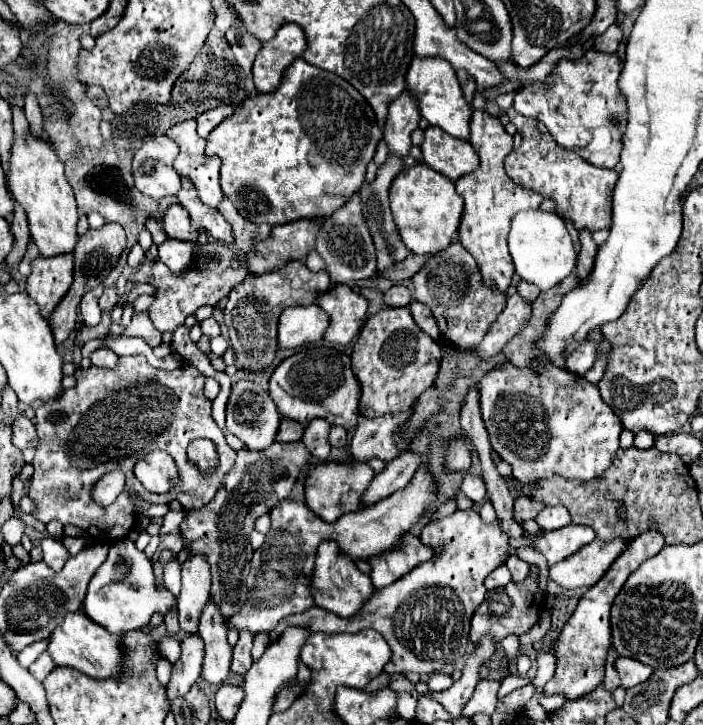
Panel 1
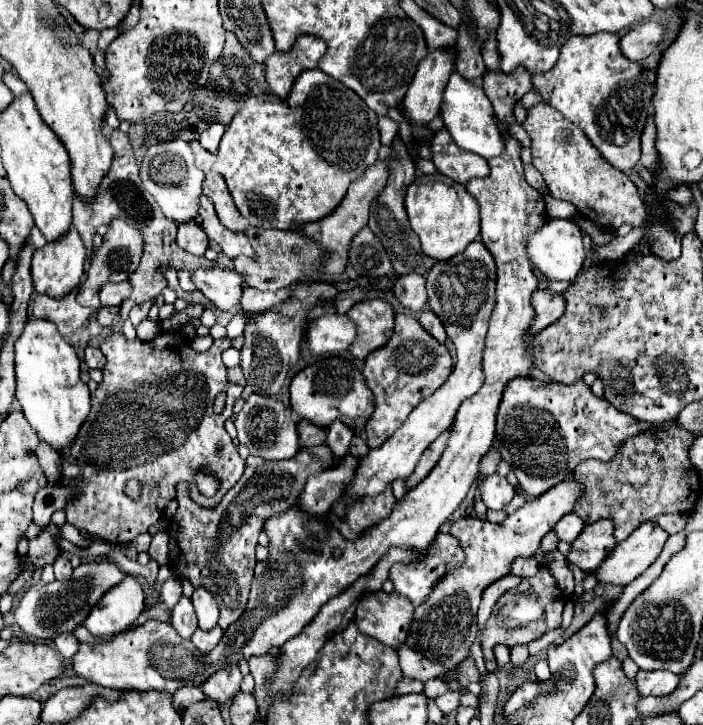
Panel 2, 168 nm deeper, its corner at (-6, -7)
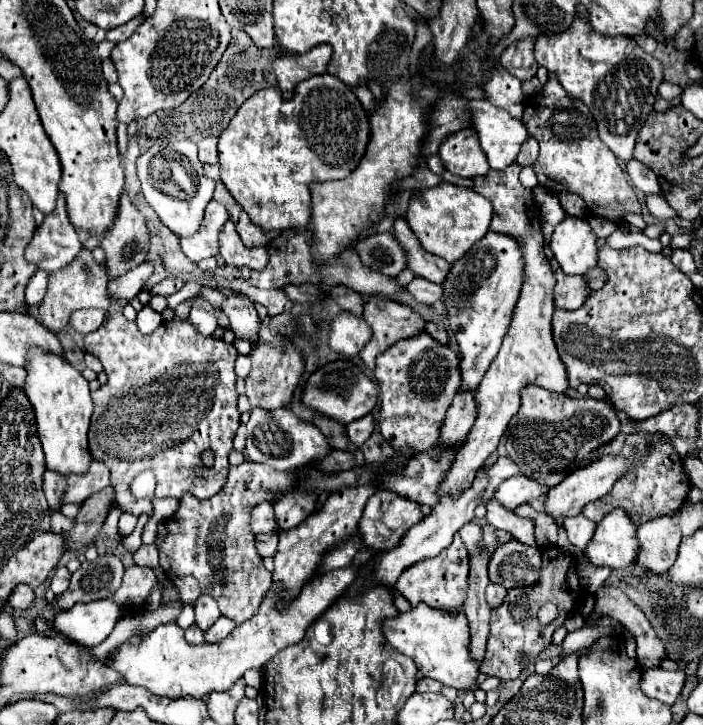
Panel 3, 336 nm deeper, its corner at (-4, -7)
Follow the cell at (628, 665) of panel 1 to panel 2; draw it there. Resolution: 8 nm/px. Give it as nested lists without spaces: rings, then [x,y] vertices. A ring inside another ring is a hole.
[[[638,671],[638,675],[636,675],[638,693],[644,697],[668,695],[670,691],[676,689],[678,681],[680,681],[680,677],[672,675],[670,671]]]

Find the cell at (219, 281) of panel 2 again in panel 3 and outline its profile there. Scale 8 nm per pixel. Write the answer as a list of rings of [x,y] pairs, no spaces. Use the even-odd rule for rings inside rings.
[[[226,297],[222,311],[230,319],[230,327],[236,337],[246,339],[250,343],[258,341],[258,329],[262,325],[252,301],[240,299],[240,297]]]

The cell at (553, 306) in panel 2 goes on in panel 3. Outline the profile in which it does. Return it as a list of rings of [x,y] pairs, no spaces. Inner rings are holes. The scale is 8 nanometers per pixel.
[[[556,269],[556,289],[554,289],[556,307],[580,309],[588,295],[590,287],[586,275],[566,275],[564,271]]]

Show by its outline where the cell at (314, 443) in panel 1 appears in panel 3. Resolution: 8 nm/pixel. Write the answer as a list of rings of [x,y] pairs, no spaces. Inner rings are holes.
[[[366,415],[366,417],[362,417],[362,419],[356,419],[356,421],[348,423],[348,425],[346,425],[346,431],[348,431],[350,441],[360,447],[360,445],[372,435],[374,427],[376,427],[374,415]]]

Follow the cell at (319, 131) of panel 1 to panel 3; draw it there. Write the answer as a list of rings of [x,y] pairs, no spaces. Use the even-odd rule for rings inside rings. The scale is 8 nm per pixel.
[[[326,73],[326,75],[316,75],[316,77],[310,77],[302,83],[298,83],[298,87],[294,89],[294,97],[290,101],[284,101],[282,93],[278,87],[268,87],[268,89],[260,89],[256,91],[250,99],[246,99],[242,103],[242,107],[238,109],[238,113],[234,115],[234,119],[228,123],[228,127],[220,133],[220,139],[218,139],[218,165],[220,165],[220,171],[222,171],[222,183],[226,185],[226,189],[230,191],[230,195],[242,205],[242,209],[250,215],[250,219],[260,225],[262,229],[266,231],[290,231],[290,229],[300,229],[300,227],[306,227],[308,225],[308,219],[310,219],[310,189],[308,189],[308,183],[312,179],[318,179],[318,181],[332,181],[332,179],[344,179],[348,177],[356,165],[360,163],[360,159],[364,157],[364,151],[366,151],[366,145],[368,145],[368,137],[370,137],[370,125],[368,125],[368,115],[364,111],[364,107],[360,105],[360,101],[354,97],[354,93],[334,75]]]

